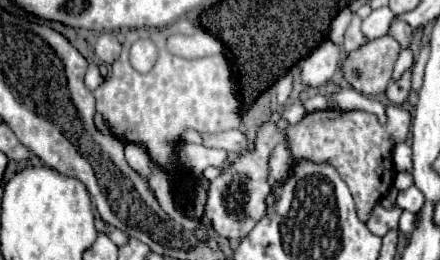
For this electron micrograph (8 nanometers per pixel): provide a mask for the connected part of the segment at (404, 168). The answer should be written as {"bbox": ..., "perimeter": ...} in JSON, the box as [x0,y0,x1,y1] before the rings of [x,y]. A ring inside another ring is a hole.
{"bbox":[393,142,413,172],"perimeter":[[[401,142],[393,148],[393,166],[397,172],[413,172],[411,146]]]}

